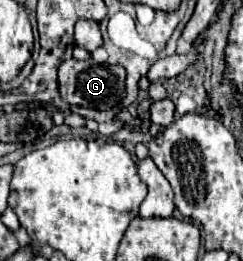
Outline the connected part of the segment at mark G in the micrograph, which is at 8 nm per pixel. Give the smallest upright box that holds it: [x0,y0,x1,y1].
[58,59,126,111]

